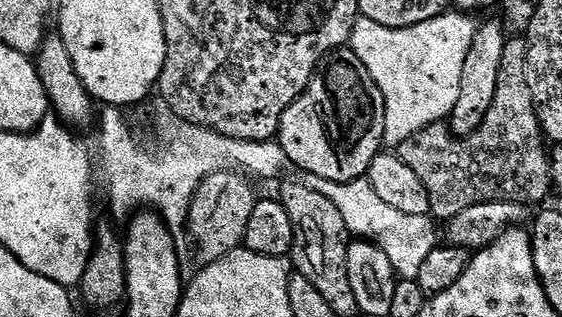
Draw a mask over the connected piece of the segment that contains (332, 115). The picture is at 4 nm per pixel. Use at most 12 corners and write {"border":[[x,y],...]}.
{"border":[[351,48],[316,65],[282,112],[297,171],[367,175],[386,108]]}

